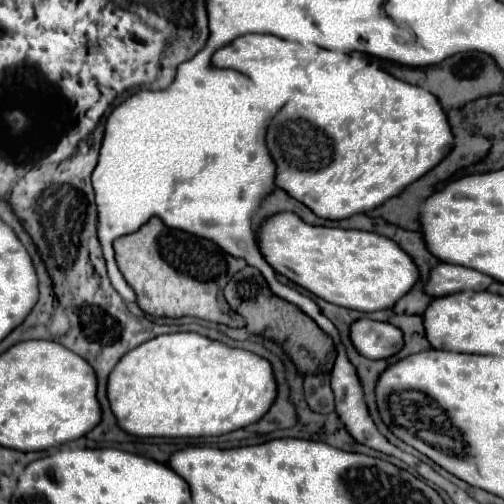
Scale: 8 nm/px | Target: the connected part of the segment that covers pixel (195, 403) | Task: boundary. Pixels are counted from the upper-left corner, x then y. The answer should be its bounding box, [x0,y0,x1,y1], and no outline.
[108,332,276,438]

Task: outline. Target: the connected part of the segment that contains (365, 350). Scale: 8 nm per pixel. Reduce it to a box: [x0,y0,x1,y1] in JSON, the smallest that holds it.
[350,318,404,360]

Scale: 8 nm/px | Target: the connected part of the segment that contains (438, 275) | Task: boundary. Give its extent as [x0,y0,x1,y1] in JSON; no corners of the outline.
[424,264,494,298]

